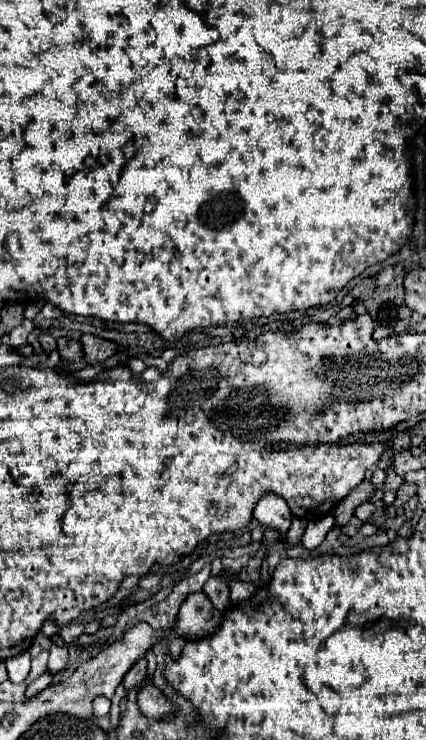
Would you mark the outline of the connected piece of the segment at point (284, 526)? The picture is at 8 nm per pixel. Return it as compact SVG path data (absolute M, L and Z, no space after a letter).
M274 494L264 496L254 510L254 518L264 524L266 528L274 528L280 534L280 540L286 538L286 532L292 524L292 514L286 502Z

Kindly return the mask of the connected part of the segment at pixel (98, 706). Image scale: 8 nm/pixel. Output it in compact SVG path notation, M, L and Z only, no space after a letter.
M104 696L94 698L92 704L94 704L94 716L96 716L96 718L102 718L102 716L106 716L106 714L110 712L110 700L104 698Z

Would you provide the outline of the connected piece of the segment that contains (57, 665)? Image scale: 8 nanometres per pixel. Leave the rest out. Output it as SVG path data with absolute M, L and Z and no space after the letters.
M52 644L52 648L50 648L50 660L48 660L50 672L56 674L66 664L68 664L68 646L56 646L56 644Z

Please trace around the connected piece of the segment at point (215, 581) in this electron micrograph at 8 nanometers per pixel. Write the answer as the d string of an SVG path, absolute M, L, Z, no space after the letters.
M216 576L216 578L210 578L206 584L204 584L204 590L202 590L208 600L218 608L218 610L226 610L230 606L230 584L224 576Z

